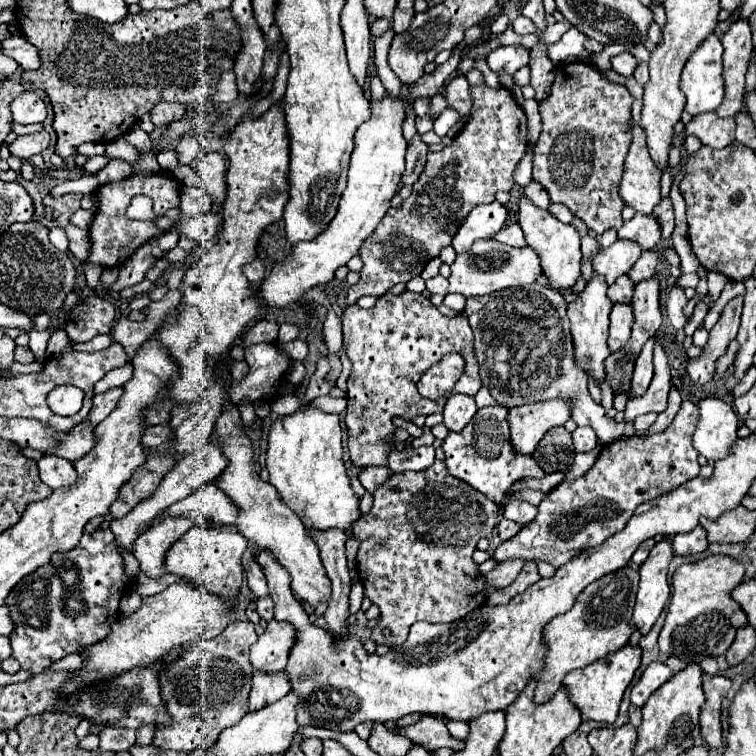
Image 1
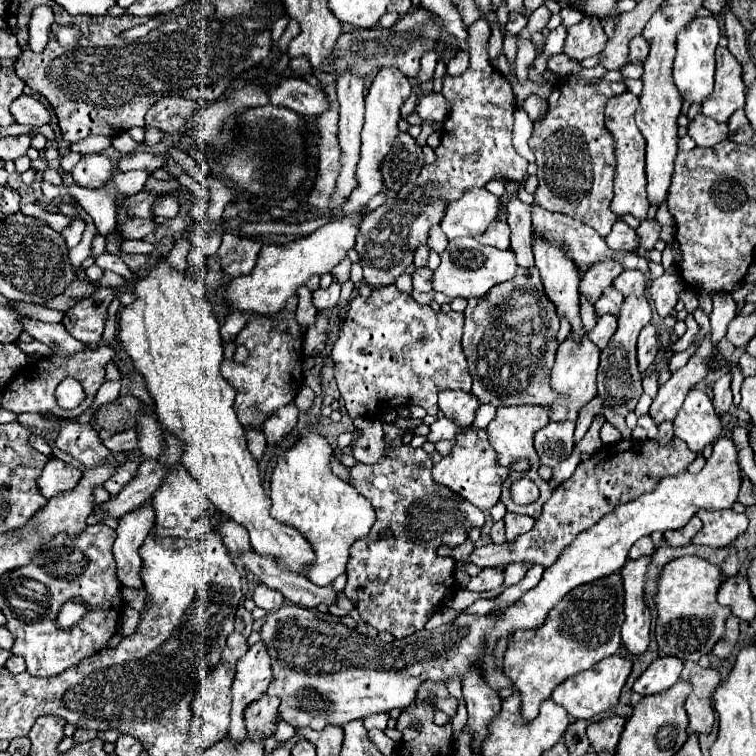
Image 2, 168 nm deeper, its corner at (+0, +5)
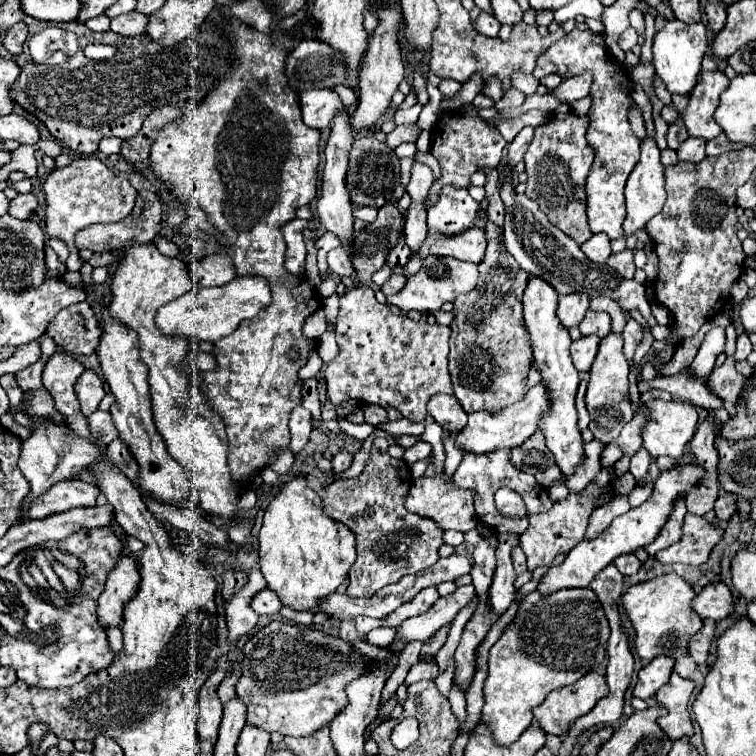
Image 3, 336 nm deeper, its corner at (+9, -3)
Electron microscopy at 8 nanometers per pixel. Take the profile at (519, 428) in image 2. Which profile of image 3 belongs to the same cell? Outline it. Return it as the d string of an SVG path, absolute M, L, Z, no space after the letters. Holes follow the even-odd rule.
M502 449L500 453L484 453L480 457L476 457L476 453L468 453L468 457L462 459L458 471L454 473L452 481L458 485L458 487L464 487L464 489L474 489L476 491L476 497L474 497L474 507L476 507L476 515L478 519L488 525L492 531L500 533L500 531L516 531L516 533L524 533L526 527L528 527L528 519L508 519L508 517L502 517L496 507L494 507L494 493L500 489L500 487L510 487L514 491L518 491L522 497L524 497L524 503L526 503L526 509L530 513L542 513L542 511L548 511L552 507L552 501L548 497L548 493L544 493L544 497L540 497L542 493L542 487L536 483L534 475L528 475L528 473L522 473L520 469L516 469L510 461L510 449Z

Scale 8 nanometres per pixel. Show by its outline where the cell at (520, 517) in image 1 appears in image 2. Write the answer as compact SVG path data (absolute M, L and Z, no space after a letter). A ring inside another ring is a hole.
M507 513L503 521L505 521L505 537L507 537L507 543L513 543L521 533L531 531L533 525L535 525L535 519L525 517L525 515L515 515L515 513Z

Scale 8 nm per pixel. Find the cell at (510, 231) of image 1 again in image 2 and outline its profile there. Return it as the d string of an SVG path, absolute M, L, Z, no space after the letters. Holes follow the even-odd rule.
M493 221L479 241L483 245L491 245L497 249L509 249L509 237L511 237L509 225L505 221Z

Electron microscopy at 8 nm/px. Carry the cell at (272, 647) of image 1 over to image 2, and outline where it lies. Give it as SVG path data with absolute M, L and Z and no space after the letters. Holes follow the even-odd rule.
M259 641L253 647L249 647L249 651L237 663L237 675L231 687L233 693L231 727L227 733L231 741L243 743L247 739L243 713L249 703L257 701L267 691L269 681L271 681L271 661L269 655L265 653L265 647Z

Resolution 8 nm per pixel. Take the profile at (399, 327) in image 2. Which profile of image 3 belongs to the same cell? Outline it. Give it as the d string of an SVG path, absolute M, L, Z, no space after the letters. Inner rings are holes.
M360 285L346 291L340 297L340 313L336 321L336 341L340 353L334 361L326 365L324 379L326 379L326 395L332 405L342 405L344 401L358 401L362 405L380 405L380 407L394 407L412 423L424 423L426 419L426 403L436 393L452 395L452 379L448 373L448 353L450 345L448 339L452 329L440 323L420 323L412 321L406 315L394 315L390 305L382 305L374 297L374 289Z

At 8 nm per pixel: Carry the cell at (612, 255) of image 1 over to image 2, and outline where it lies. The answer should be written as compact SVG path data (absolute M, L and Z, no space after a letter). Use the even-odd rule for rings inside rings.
M603 261L601 265L593 265L593 269L589 269L579 281L579 295L583 295L589 303L595 303L601 297L603 289L609 287L621 271L623 269L617 267L615 261Z

